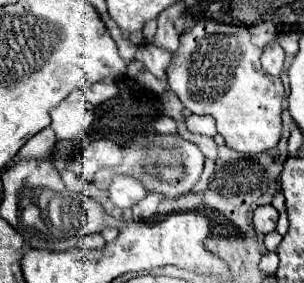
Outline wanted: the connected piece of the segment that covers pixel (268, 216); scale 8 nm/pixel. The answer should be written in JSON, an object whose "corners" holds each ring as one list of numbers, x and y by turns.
{"corners":[[262,205,262,207,256,207,254,209,254,229,258,233,270,233,276,229,276,221,278,221,278,211,272,207,272,205]]}

